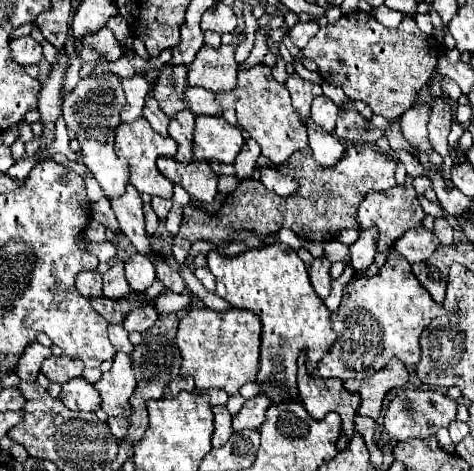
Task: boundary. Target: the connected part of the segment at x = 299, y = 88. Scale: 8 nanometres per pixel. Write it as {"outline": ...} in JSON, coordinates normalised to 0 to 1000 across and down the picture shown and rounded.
{"outline":[[[610,157],[601,183],[605,183],[605,191],[614,195],[614,212],[618,212],[622,234],[631,234],[631,242],[635,242],[639,255],[648,255],[656,212],[660,212],[665,204],[681,200],[677,183],[665,178],[665,174],[639,170],[639,166],[627,161],[627,157]]]}

